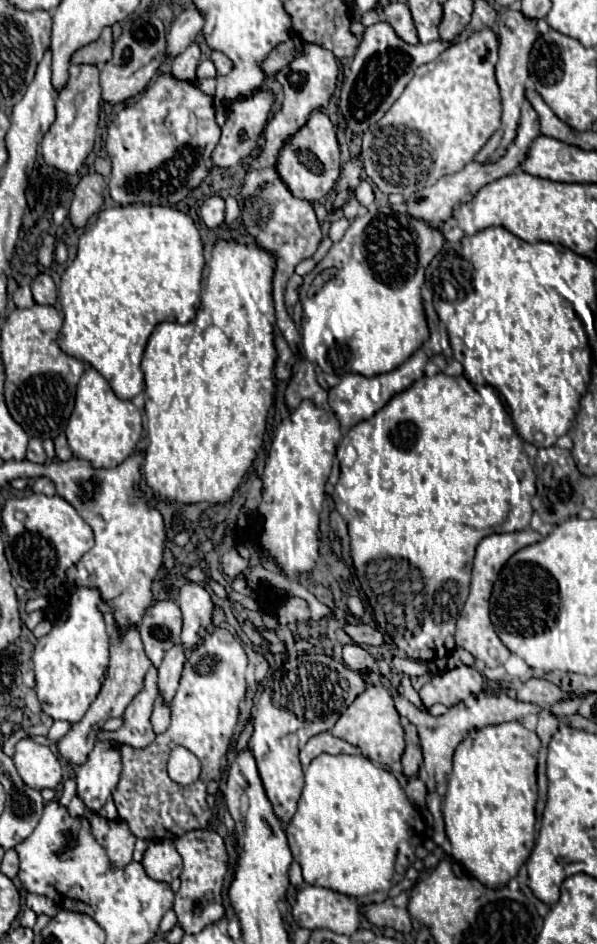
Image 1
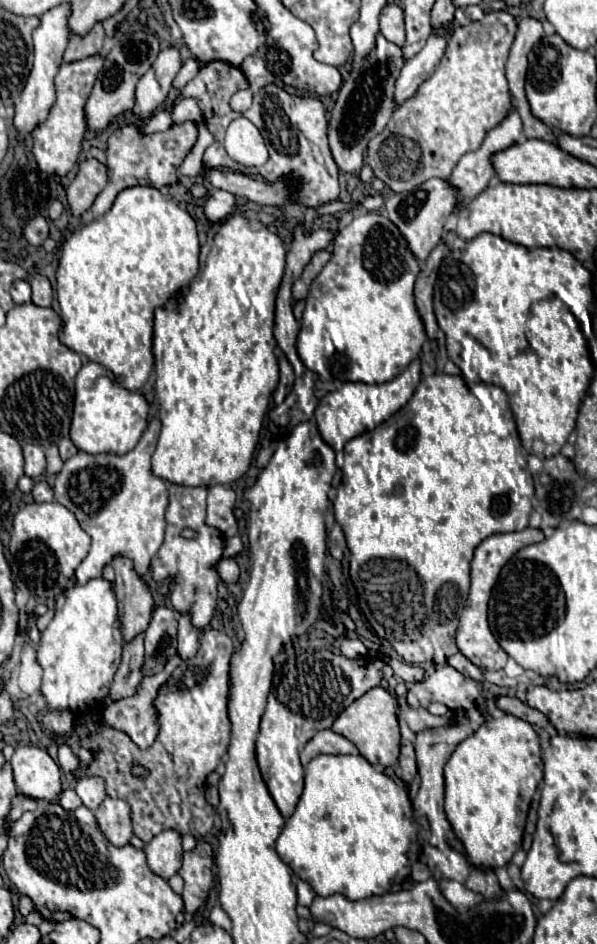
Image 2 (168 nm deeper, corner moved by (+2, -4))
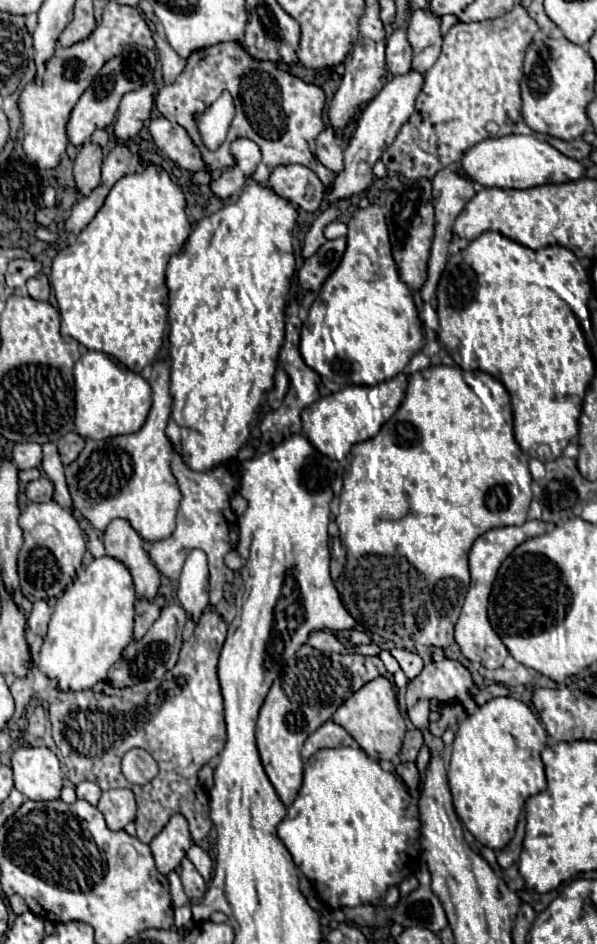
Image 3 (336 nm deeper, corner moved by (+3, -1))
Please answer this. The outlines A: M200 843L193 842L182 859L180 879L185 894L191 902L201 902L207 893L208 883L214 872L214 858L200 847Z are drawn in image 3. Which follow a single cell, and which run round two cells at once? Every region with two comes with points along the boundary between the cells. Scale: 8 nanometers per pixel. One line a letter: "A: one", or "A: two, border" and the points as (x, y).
A: two, border (186, 858), (196, 870), (207, 883)

